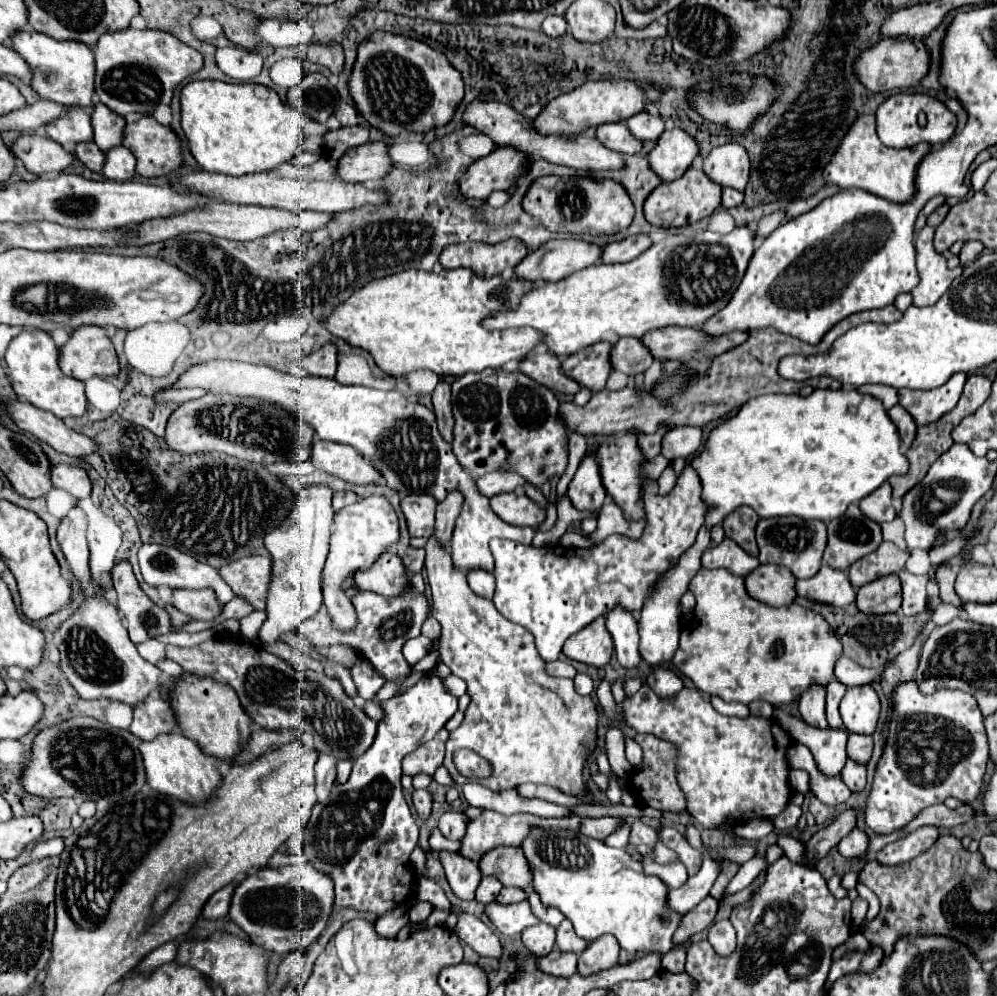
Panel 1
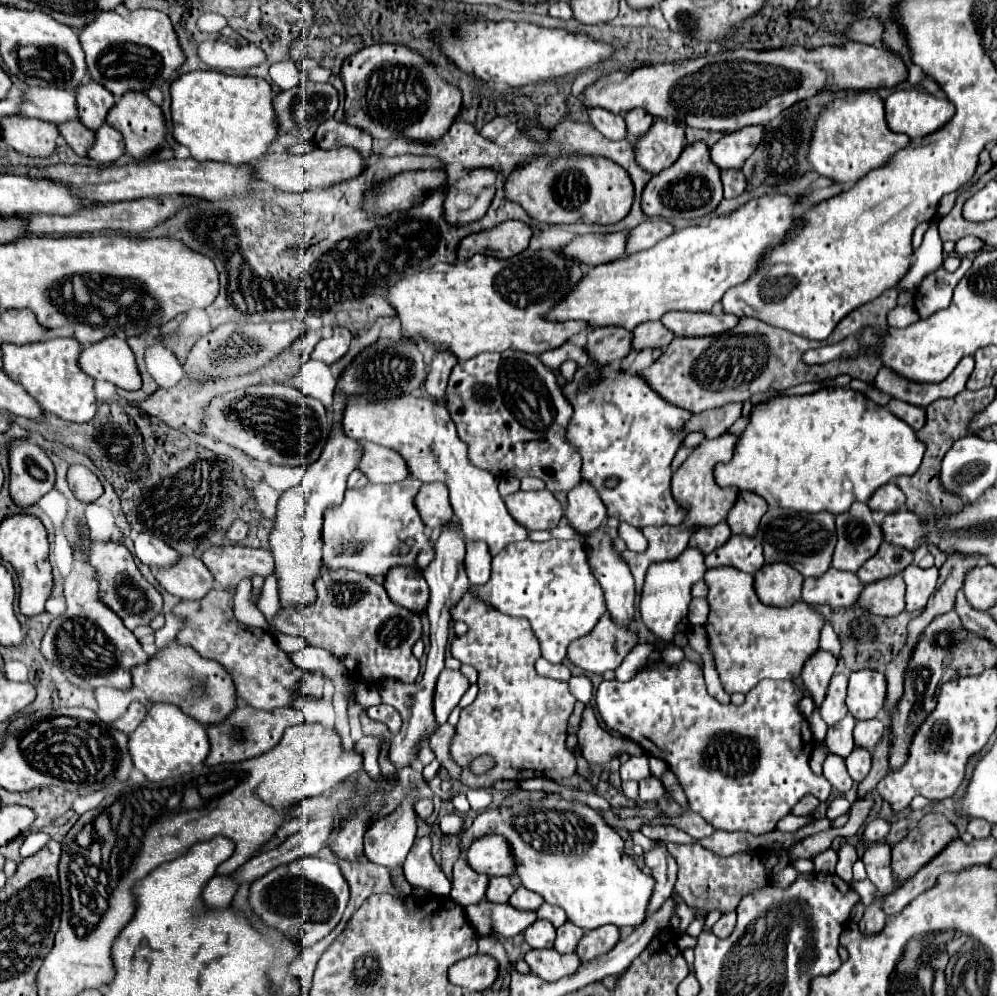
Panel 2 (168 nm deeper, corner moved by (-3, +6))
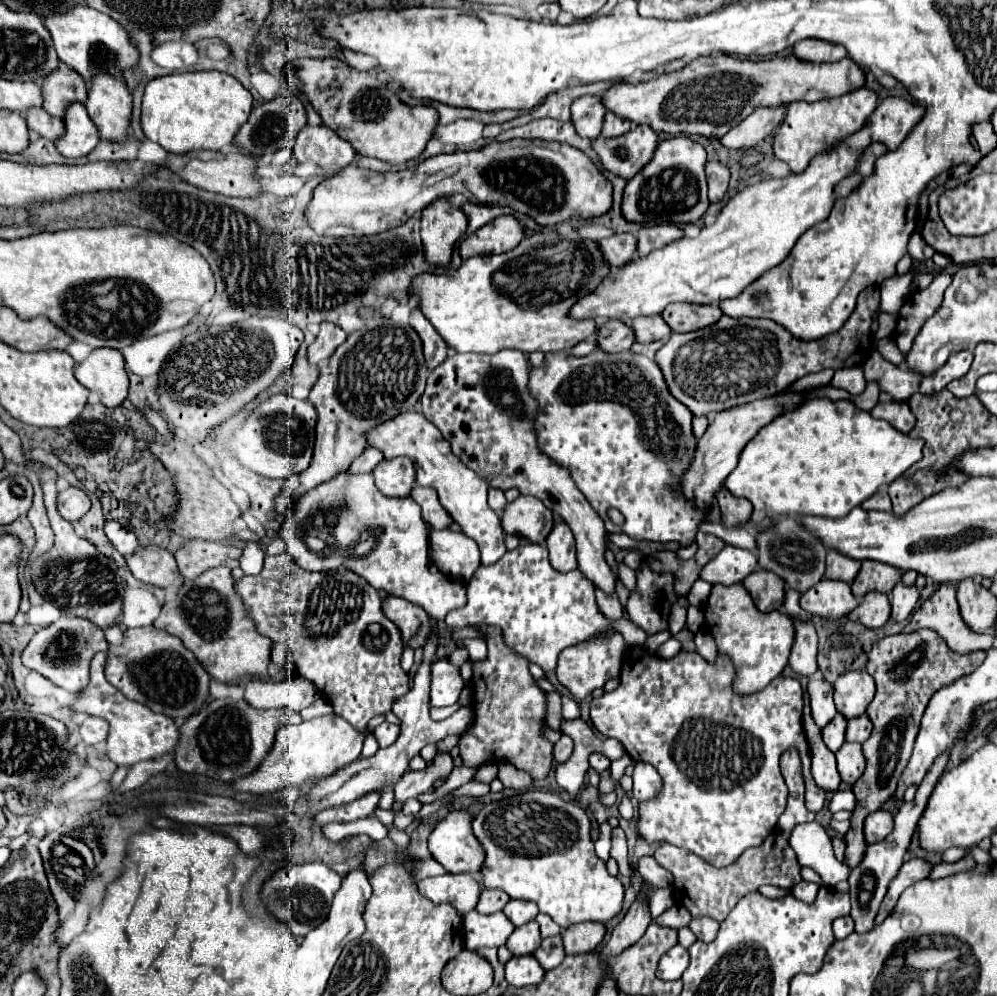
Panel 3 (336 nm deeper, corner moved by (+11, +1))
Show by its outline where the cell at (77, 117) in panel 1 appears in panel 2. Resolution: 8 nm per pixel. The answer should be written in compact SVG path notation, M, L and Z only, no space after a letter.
M29 88L23 94L23 112L29 118L37 120L47 120L55 126L69 122L69 120L79 120L79 110L77 110L77 100L75 94L59 88Z

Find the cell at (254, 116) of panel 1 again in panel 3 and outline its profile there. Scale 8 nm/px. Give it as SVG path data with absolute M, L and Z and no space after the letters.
M173 73L147 83L141 109L141 129L147 139L159 143L171 153L187 153L199 149L225 151L233 145L237 129L247 121L251 105L251 93L227 73Z

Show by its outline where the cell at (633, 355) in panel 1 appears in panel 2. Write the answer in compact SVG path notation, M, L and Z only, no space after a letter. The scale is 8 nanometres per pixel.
M647 322L639 324L633 330L633 350L645 350L645 348L661 348L665 350L673 340L673 334L663 328L661 322Z

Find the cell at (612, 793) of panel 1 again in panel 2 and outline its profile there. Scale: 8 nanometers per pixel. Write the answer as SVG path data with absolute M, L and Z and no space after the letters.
M591 706L585 708L583 712L583 722L577 736L583 750L583 758L587 762L611 762L623 752L627 752L629 756L643 754L643 748L637 746L633 740L623 736L613 736L607 730L603 730Z

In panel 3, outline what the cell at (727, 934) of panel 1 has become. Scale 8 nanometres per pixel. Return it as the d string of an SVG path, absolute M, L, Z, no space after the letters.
M693 917L691 923L689 923L689 929L695 933L697 939L709 943L709 941L715 939L719 923L713 921L713 919L709 919L709 917Z

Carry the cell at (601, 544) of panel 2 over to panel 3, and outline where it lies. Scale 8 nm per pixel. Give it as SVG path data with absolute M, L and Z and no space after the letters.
M503 349L497 355L457 353L431 371L421 397L423 415L451 443L453 455L485 479L489 487L503 491L517 487L521 495L541 499L545 507L565 519L577 541L579 571L585 573L595 587L611 593L615 591L617 577L605 561L603 521L577 489L569 473L559 465L553 465L553 461L537 449L533 437L533 413L537 411L537 401L529 397L527 381L529 365L521 351Z

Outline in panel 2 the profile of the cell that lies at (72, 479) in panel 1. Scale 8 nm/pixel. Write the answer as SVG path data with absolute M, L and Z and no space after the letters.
M69 466L67 472L67 482L71 492L81 500L81 502L95 502L101 494L103 494L103 486L99 482L99 478L85 466Z

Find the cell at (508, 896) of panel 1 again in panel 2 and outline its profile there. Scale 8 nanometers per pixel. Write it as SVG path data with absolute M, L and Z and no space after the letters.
M517 886L515 892L509 898L509 904L519 908L519 910L537 910L539 904L543 904L543 898L523 886Z

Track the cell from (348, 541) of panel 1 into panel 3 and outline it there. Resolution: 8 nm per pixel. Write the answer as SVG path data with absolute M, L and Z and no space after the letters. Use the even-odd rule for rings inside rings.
M343 471L329 483L299 495L285 515L279 537L285 541L287 553L301 569L329 571L337 569L337 565L345 565L369 581L375 589L423 607L427 615L437 621L443 621L449 611L465 607L467 595L461 581L453 583L445 575L429 573L427 525L421 521L421 507L411 497L385 497L375 487L371 473L351 475L349 471ZM323 511L331 511L335 515L335 525L331 527L329 537L321 537L325 541L325 549L315 553L307 547L305 539L307 531L313 531L313 515ZM371 529L381 529L381 537L377 537L379 549L371 549L367 555L355 555L353 549L357 547L361 533Z

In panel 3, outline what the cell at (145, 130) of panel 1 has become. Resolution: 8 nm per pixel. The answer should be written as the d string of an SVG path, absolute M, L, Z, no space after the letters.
M109 73L93 75L93 81L89 83L89 89L87 89L85 107L91 121L97 125L101 139L123 141L127 137L127 129L131 121L131 93L121 77L111 77Z

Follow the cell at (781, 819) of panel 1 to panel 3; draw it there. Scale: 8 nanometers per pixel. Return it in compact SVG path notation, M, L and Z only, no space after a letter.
M787 749L781 755L781 773L785 777L785 783L789 787L789 801L787 801L787 809L781 815L781 821L777 823L775 833L771 833L761 847L757 849L749 849L741 855L741 859L737 859L737 865L729 865L729 867L713 867L709 865L705 859L697 857L695 853L689 853L687 849L679 849L675 845L661 845L655 851L655 861L665 867L667 871L673 873L675 877L675 899L681 901L681 905L693 915L693 917L713 917L715 921L725 921L727 915L731 913L731 909L737 905L737 901L741 897L745 897L747 893L757 891L761 885L775 885L781 889L793 889L799 881L801 881L801 867L797 863L795 851L789 845L789 835L793 831L793 827L797 823L805 823L805 821L813 821L815 813L811 813L805 807L805 781L803 781L803 773L801 773L801 757L797 753L797 749Z

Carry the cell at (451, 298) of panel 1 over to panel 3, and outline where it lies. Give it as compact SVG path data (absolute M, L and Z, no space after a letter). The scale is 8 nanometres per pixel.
M563 223L559 225L557 229L543 229L539 233L533 233L531 237L525 237L513 251L507 251L507 253L501 253L501 255L477 255L477 257L471 257L467 261L463 261L463 265L457 269L455 277L453 279L445 279L443 275L425 275L421 277L421 281L413 281L413 287L411 287L411 293L413 295L419 295L421 297L421 311L423 315L433 323L433 327L437 329L437 333L445 339L445 343L453 349L457 349L459 353L487 353L487 355L495 355L499 353L501 349L519 349L523 353L531 353L531 351L541 351L541 353L549 353L549 351L563 351L563 349L571 349L575 347L579 341L587 339L589 335L593 335L597 331L597 323L595 319L571 319L569 317L569 309L585 295L593 293L593 289L597 289L597 285L601 285L611 273L611 265L605 261L597 241L591 241L591 239L583 239L579 235L577 229L573 229L571 225Z

